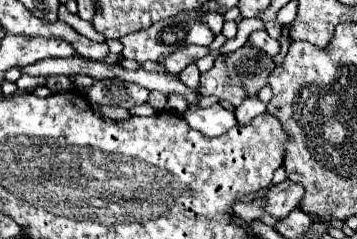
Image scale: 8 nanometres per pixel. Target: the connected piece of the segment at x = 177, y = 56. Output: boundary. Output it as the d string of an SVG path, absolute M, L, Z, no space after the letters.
M187 45L187 47L175 51L173 55L169 55L167 59L161 59L161 63L167 67L167 71L169 71L171 75L179 75L179 71L183 71L185 65L189 65L189 63L193 63L195 59L205 57L205 55L209 55L209 53L211 53L209 47Z

